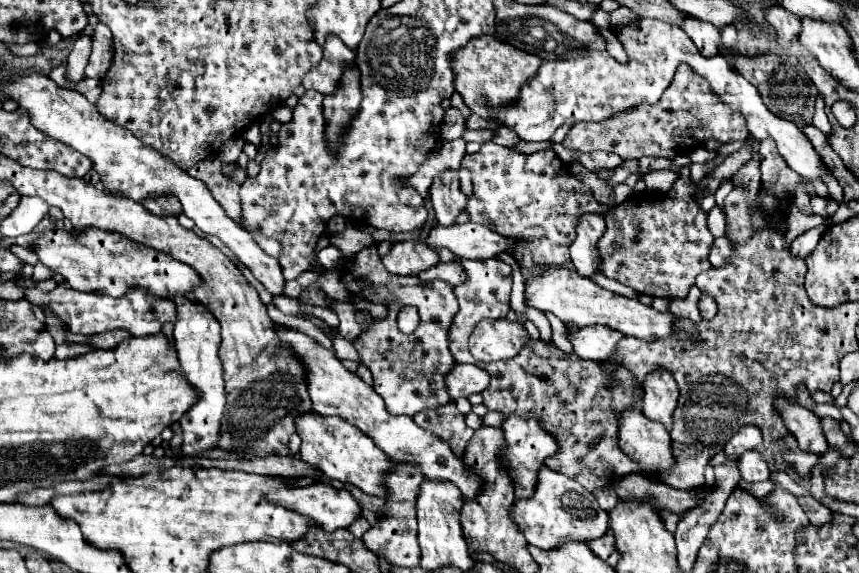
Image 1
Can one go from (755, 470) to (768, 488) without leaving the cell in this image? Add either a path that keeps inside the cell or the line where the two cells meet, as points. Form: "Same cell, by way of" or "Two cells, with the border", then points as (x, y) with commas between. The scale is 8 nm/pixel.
Two cells, with the border (742, 479), (744, 479), (746, 483), (754, 484), (757, 482), (767, 481), (771, 478)

